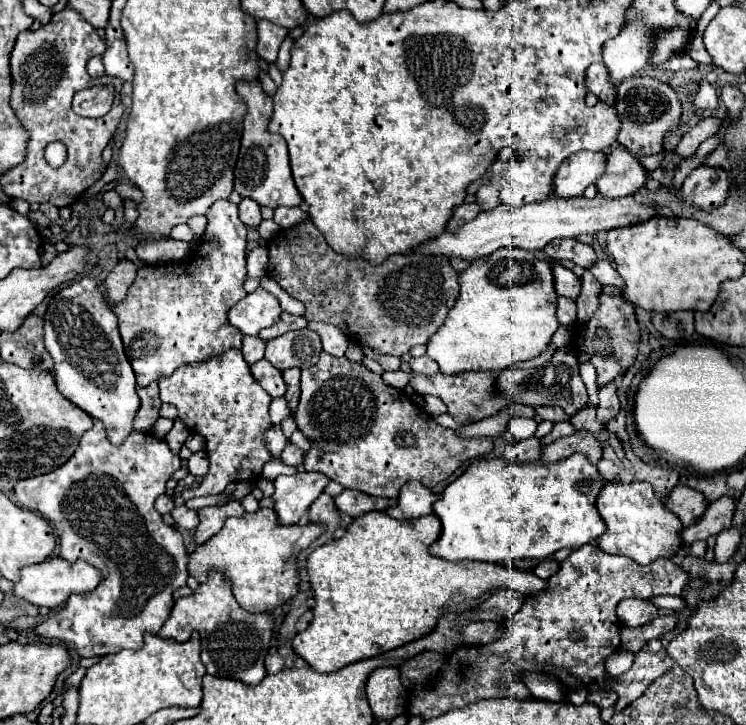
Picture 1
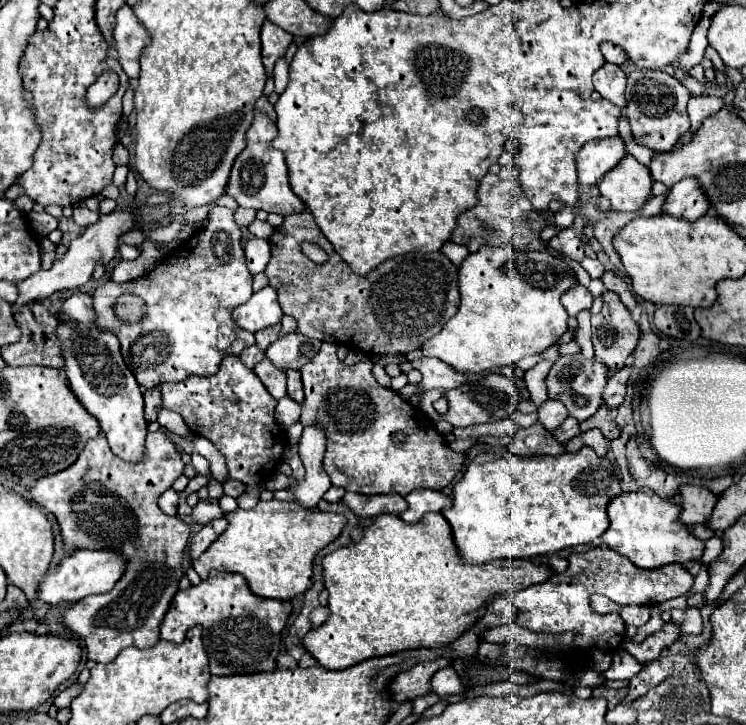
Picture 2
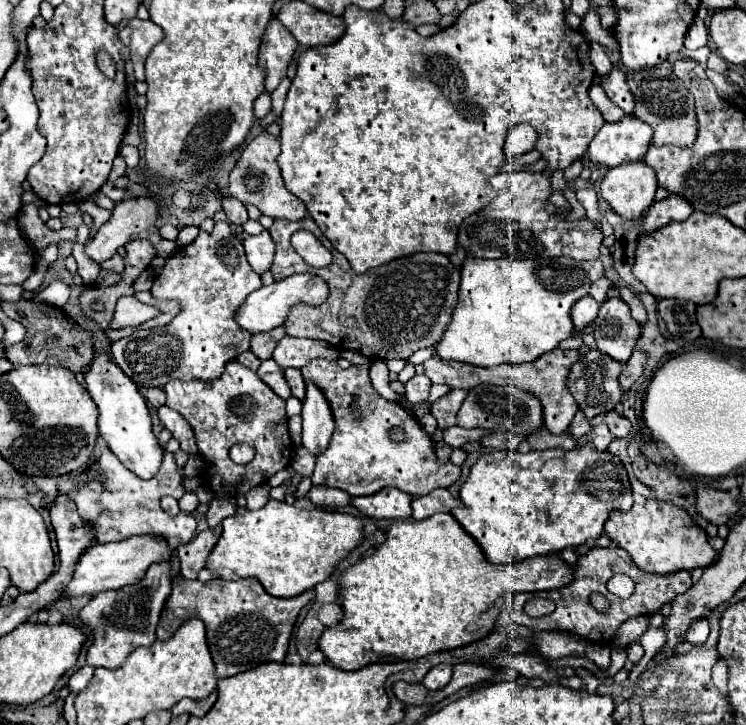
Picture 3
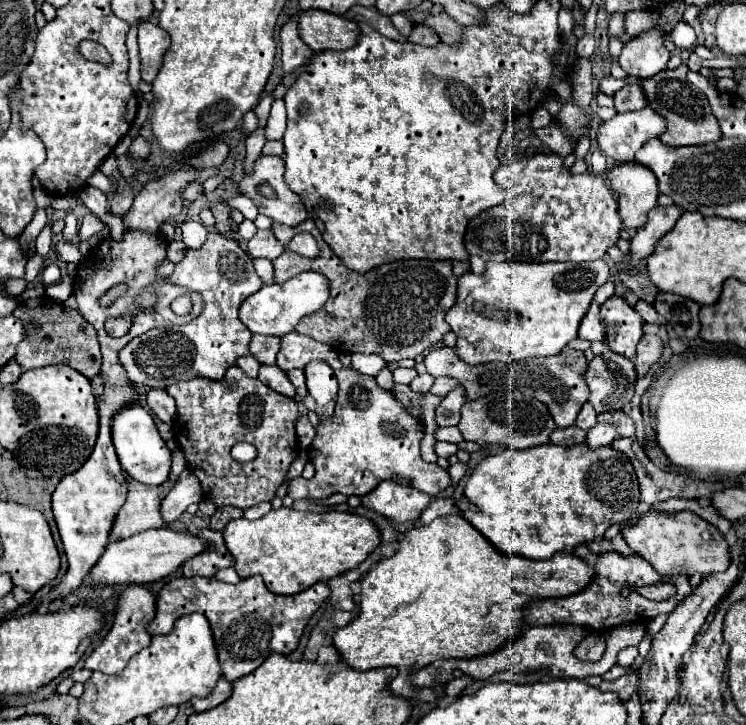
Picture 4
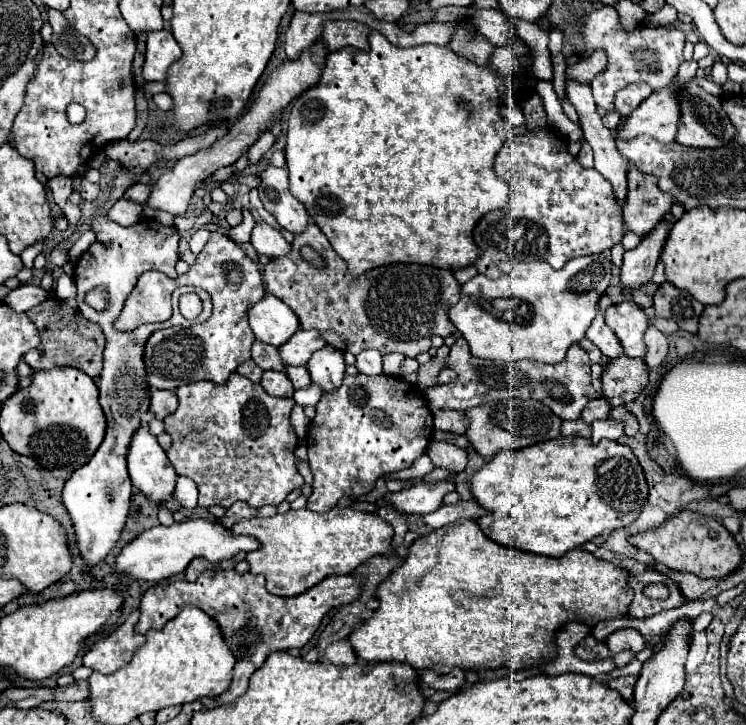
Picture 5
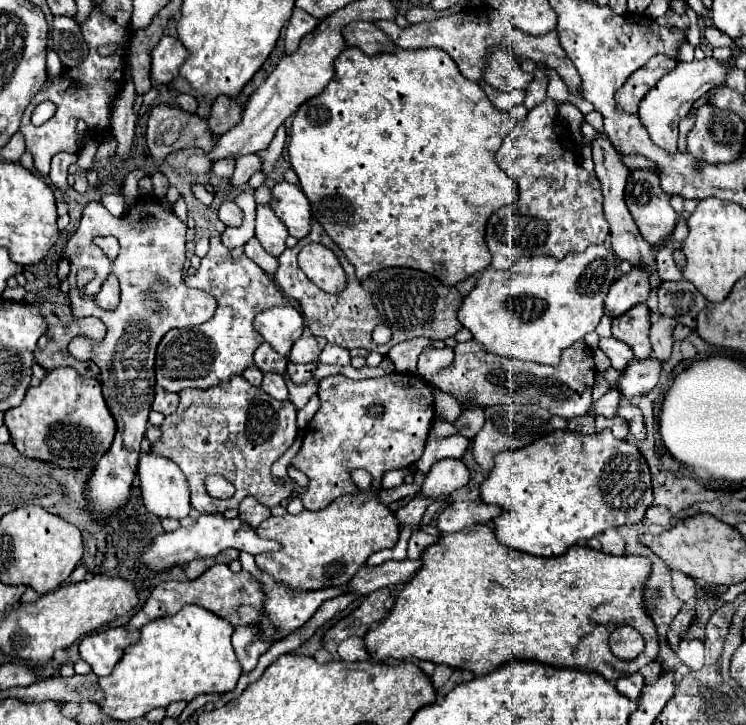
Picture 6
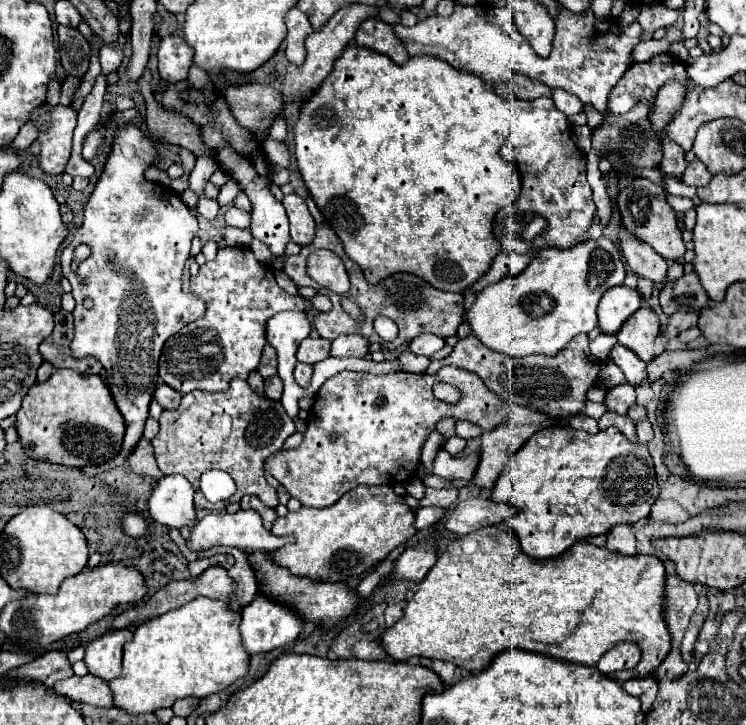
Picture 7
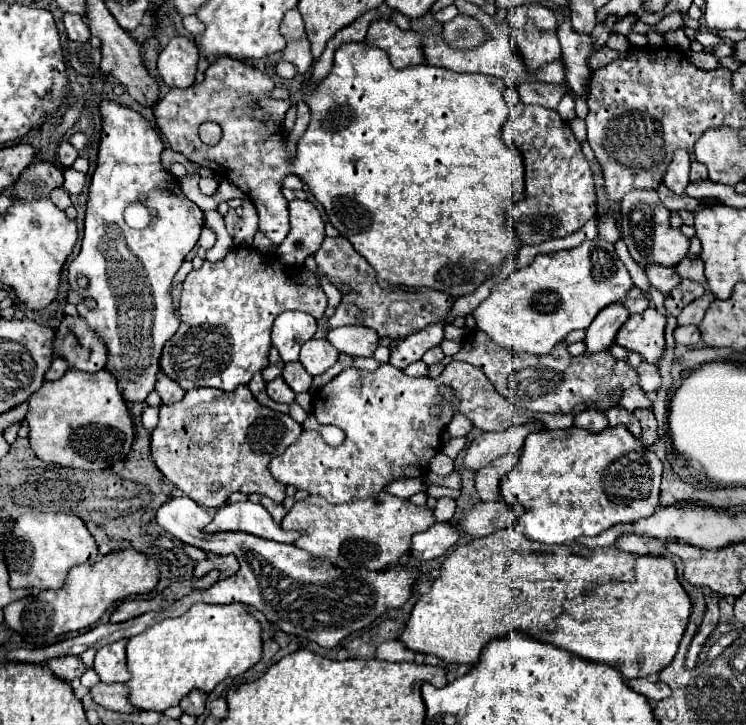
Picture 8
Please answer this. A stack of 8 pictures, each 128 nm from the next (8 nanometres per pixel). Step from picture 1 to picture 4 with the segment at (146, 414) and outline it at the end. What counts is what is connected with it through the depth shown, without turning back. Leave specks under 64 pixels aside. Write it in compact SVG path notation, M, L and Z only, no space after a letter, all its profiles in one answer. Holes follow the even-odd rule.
M148 390L146 394L146 400L148 400L148 406L150 410L166 424L174 424L176 420L176 404L174 404L174 398L166 392L166 390Z

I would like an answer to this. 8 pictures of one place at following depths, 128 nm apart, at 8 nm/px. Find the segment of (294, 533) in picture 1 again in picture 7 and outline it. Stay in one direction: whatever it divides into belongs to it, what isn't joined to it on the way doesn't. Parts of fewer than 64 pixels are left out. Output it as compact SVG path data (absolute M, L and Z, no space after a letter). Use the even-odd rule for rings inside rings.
M358 486L328 508L302 506L298 512L276 518L270 532L276 536L294 536L296 540L272 552L272 562L284 566L294 576L314 582L344 582L350 576L362 574L372 562L386 558L394 548L414 536L416 528L412 522L414 512L404 504L402 496L394 494L392 486Z

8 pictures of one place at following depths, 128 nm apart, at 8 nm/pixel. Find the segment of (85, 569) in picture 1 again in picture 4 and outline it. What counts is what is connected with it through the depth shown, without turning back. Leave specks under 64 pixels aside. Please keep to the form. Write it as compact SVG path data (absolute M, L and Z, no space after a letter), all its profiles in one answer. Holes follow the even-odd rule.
M168 528L144 530L136 536L110 542L100 560L92 566L90 574L84 578L84 584L148 584L172 574L178 566L182 566L188 558L200 554L204 548L206 542L190 532L174 532Z

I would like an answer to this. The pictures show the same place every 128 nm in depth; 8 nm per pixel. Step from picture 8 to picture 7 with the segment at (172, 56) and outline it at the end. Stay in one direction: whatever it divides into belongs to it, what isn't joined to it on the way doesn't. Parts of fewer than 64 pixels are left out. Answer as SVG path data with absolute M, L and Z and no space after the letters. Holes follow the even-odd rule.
M168 36L158 46L158 72L164 82L186 80L194 50L180 36Z

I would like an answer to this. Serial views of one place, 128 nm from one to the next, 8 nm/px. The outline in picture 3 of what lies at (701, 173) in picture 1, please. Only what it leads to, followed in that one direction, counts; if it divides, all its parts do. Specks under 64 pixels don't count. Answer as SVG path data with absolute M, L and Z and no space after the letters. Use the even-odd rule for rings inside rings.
M670 194L668 198L650 206L642 224L642 232L654 232L670 222L684 222L692 212L692 204L688 204L686 198L680 198L680 194Z

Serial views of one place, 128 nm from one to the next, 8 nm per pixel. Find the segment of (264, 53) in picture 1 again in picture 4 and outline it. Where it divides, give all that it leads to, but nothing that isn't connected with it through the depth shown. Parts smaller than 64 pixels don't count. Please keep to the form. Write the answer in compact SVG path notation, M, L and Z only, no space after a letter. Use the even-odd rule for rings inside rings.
M298 18L288 20L280 28L280 50L282 50L282 72L284 74L294 72L298 66L310 60L312 50L306 48L306 44L300 40ZM270 90L270 92L266 92L266 98L262 98L260 100L260 104L256 106L256 114L258 114L258 118L260 118L260 124L258 126L266 126L266 120L268 120L268 112L270 112L270 106L272 106L272 98L274 96L274 90Z

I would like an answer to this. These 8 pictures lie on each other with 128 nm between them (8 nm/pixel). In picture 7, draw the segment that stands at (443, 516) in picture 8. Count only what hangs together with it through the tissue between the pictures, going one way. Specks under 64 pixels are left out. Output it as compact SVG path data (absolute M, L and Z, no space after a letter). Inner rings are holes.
M418 508L416 510L416 520L414 520L414 526L420 530L420 528L426 528L426 526L432 526L436 524L440 518L444 516L444 510L442 508Z

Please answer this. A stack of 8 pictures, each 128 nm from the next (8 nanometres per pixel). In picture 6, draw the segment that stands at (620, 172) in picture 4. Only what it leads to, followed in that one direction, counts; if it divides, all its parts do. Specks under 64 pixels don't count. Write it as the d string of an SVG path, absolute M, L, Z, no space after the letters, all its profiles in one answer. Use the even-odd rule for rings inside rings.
M632 170L626 184L628 210L646 242L652 246L670 238L676 226L676 212L670 206L670 196L662 192L660 178L648 170Z

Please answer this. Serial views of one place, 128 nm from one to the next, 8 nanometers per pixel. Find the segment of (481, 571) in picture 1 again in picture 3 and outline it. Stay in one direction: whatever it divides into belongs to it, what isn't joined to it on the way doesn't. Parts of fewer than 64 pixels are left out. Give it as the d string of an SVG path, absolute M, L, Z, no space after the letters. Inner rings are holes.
M440 512L440 514L434 514L432 518L426 518L426 520L394 520L388 530L386 530L386 542L380 544L374 554L370 556L362 556L356 564L348 566L340 580L338 580L338 592L342 596L342 610L344 610L344 616L342 620L336 624L336 626L330 626L322 632L320 640L318 640L318 648L324 652L326 660L340 668L340 670L358 670L358 668L364 668L372 662L390 662L390 660L414 660L414 658L420 658L420 656L426 656L426 654L432 654L432 652L442 652L442 650L450 650L450 648L456 648L456 646L466 646L470 642L476 642L484 636L488 636L488 632L492 632L494 628L494 620L498 616L498 612L504 608L506 604L506 596L510 594L516 594L516 592L538 592L538 590L552 590L552 588L558 588L558 586L566 586L568 582L572 580L572 568L558 556L536 556L536 558L526 558L522 562L512 562L512 564L490 564L482 550L478 546L474 546L474 540L468 538L468 534L460 528L460 524L448 514L448 512Z

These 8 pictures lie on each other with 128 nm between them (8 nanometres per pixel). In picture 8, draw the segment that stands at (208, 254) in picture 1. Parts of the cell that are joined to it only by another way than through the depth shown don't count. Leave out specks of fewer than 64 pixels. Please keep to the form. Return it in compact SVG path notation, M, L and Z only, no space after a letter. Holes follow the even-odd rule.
M238 246L226 254L224 260L208 262L204 260L200 270L192 270L182 284L180 298L180 314L182 324L180 330L166 342L160 358L162 372L182 386L186 392L192 388L218 388L218 390L234 390L240 384L248 384L258 370L264 370L268 364L270 350L270 330L274 318L286 310L302 310L320 320L326 310L326 296L322 288L296 286L280 268L280 264L270 258L260 256L254 248Z

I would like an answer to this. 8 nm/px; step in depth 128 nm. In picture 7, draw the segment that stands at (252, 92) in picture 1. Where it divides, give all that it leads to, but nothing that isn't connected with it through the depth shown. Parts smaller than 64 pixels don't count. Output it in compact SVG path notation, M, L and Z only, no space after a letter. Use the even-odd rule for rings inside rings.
M286 194L282 198L282 206L286 208L286 216L290 220L290 238L300 246L312 242L316 222L310 216L304 198L300 198L298 194Z

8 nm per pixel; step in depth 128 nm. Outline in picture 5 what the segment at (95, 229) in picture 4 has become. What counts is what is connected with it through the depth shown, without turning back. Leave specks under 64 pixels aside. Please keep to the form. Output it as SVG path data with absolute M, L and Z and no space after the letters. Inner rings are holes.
M120 198L106 214L108 218L116 220L121 226L130 226L130 224L136 224L142 216L142 204L136 204L136 202L130 202L126 198ZM92 230L85 231L82 236L69 249L71 261L77 261L82 254L95 242L95 233Z

